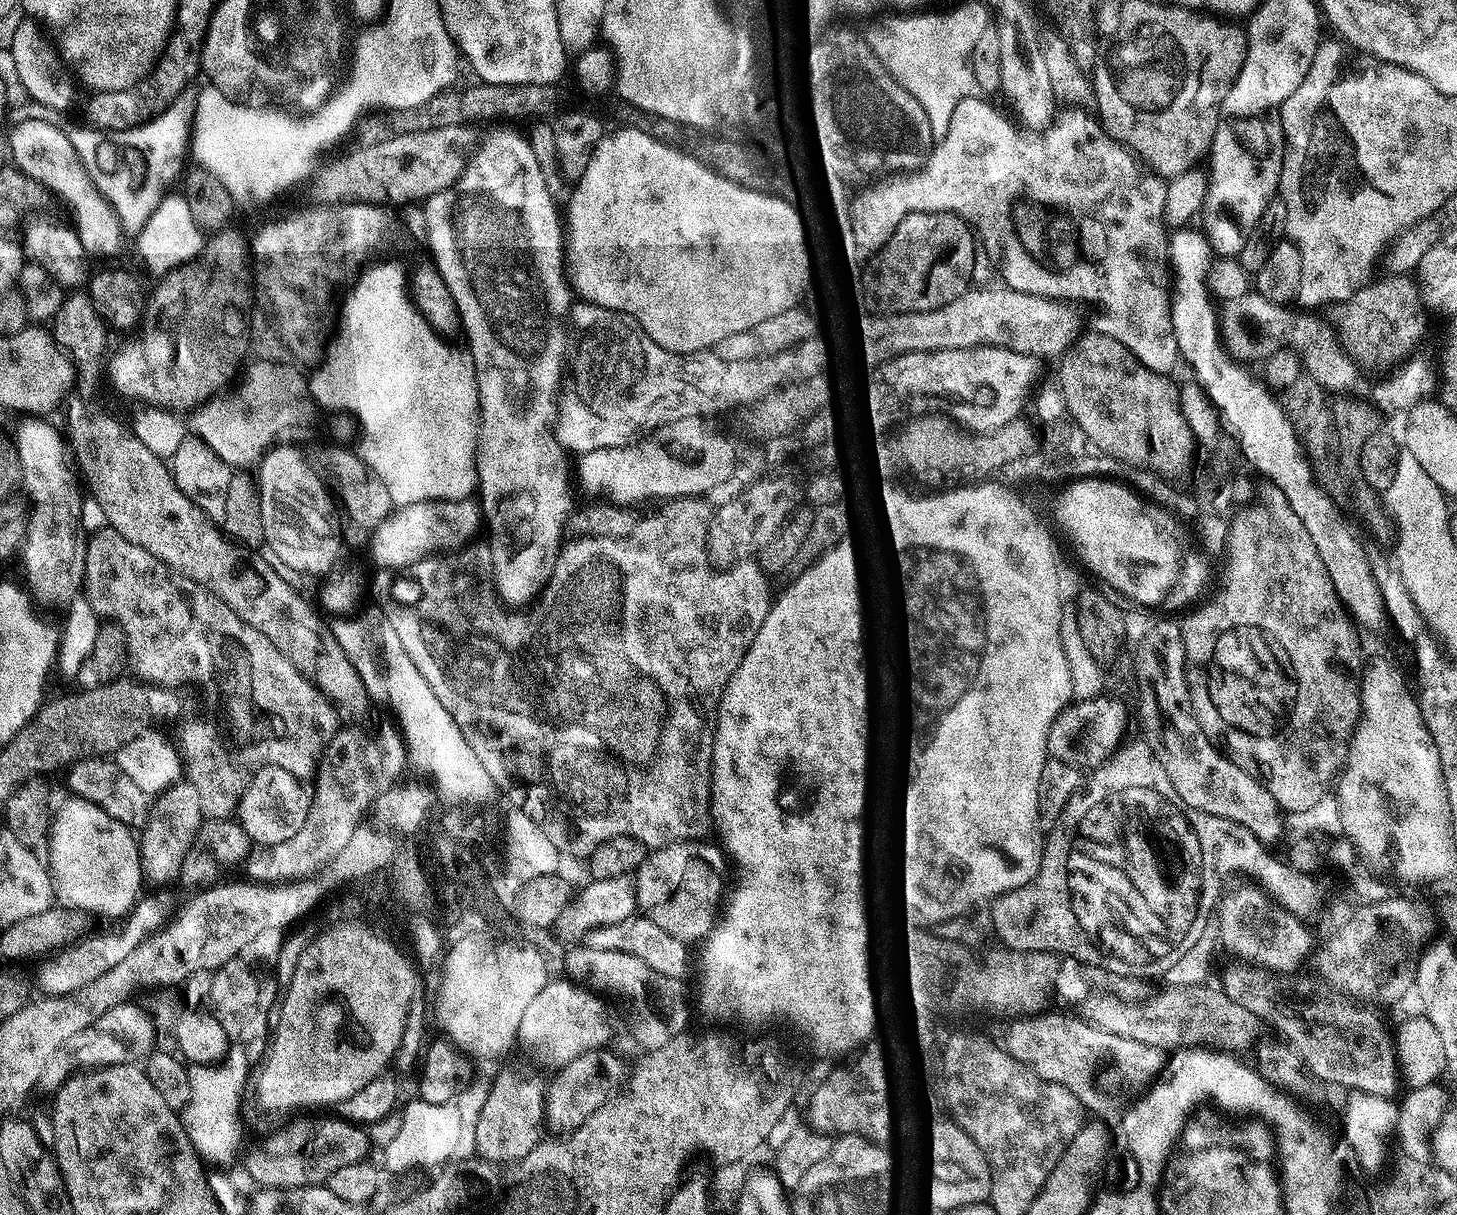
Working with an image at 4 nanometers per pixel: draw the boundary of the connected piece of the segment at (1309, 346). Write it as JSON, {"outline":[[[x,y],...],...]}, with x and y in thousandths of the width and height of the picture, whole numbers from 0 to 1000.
{"outline":[[[856,240],[854,243],[842,245],[837,253],[839,282],[846,296],[867,299],[876,291],[887,290],[893,296],[894,305],[911,321],[924,323],[931,311],[932,301],[923,290],[914,267],[905,263],[903,258],[876,249],[866,240]]]}

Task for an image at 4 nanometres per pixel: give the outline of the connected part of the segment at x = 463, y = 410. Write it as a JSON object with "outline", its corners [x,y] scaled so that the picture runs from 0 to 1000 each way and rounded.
{"outline":[[[267,216],[265,226],[257,220],[254,222],[253,226],[251,227],[249,233],[245,237],[244,244],[241,246],[240,253],[237,258],[236,275],[229,291],[227,299],[222,303],[218,304],[212,312],[213,324],[218,329],[219,333],[229,333],[231,336],[235,336],[242,339],[246,345],[248,356],[253,360],[253,362],[245,365],[245,371],[251,384],[257,392],[260,401],[264,402],[264,409],[270,415],[286,415],[290,408],[299,407],[305,406],[307,411],[317,403],[321,402],[324,398],[324,394],[328,391],[327,385],[327,370],[328,364],[329,365],[329,334],[329,321],[327,320],[327,311],[326,301],[325,301],[324,294],[319,290],[310,288],[303,281],[299,272],[295,268],[292,260],[286,255],[283,249],[277,243],[277,235],[274,232],[274,225],[272,217]]]}

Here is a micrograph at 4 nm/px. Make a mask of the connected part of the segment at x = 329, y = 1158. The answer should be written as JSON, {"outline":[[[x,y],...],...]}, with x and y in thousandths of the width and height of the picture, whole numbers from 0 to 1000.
{"outline":[[[230,919],[203,919],[196,926],[190,928],[185,935],[176,942],[169,953],[169,963],[178,978],[198,979],[224,974],[229,965],[248,959],[254,948],[253,935],[243,925],[235,923]]]}

